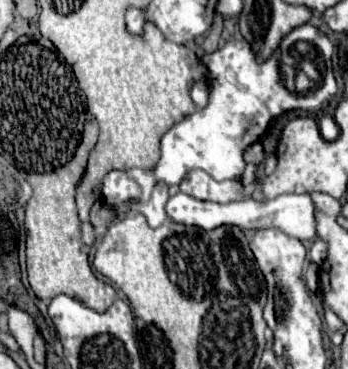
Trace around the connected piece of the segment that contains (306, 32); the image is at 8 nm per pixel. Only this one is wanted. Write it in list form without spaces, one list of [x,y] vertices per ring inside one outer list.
[[[305,23],[305,25],[301,25],[301,27],[293,29],[293,31],[283,39],[283,43],[281,43],[283,47],[281,47],[281,49],[287,49],[287,47],[295,45],[297,41],[309,41],[309,43],[317,45],[317,27],[313,27],[313,25],[309,25],[309,23]]]

